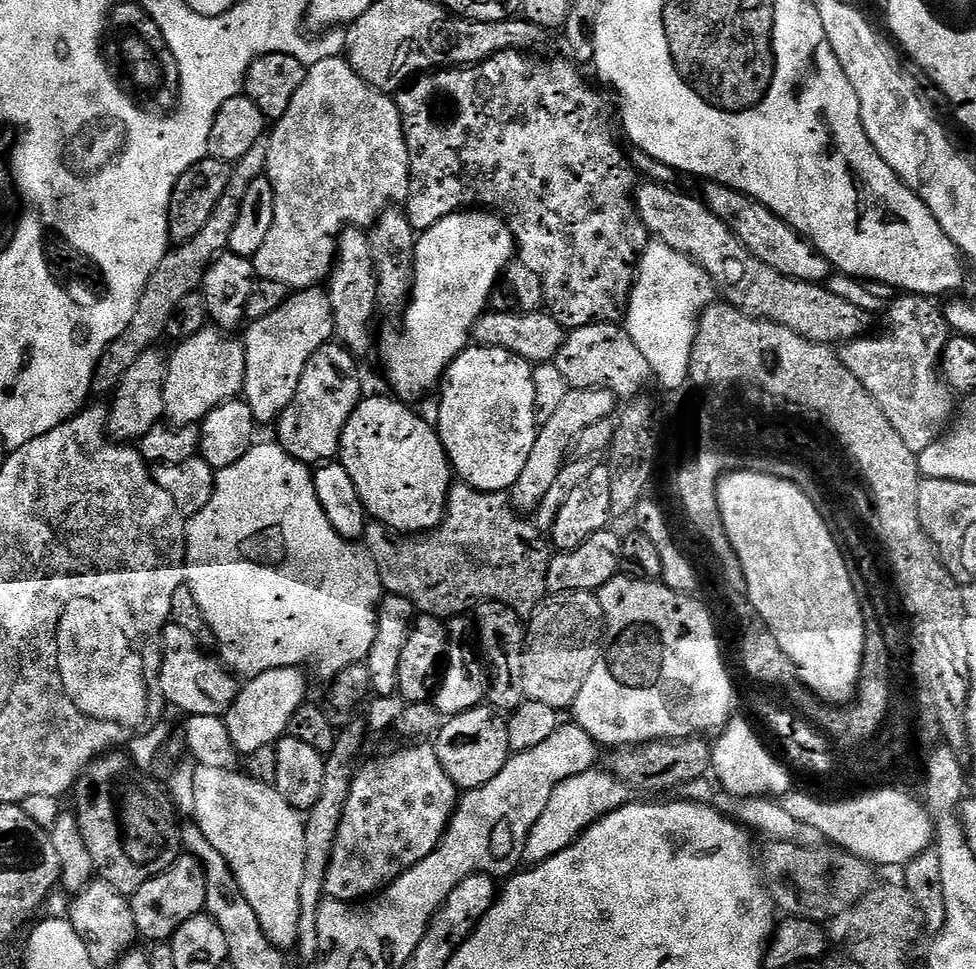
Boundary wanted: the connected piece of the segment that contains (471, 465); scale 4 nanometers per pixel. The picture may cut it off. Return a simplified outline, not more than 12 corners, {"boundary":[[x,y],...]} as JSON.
{"boundary":[[469,346],[434,427],[453,473],[507,493],[538,431],[532,369]]}

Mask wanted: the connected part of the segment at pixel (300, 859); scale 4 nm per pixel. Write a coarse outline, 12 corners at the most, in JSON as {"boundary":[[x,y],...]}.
{"boundary":[[195,771],[195,827],[268,941],[295,949],[301,813],[239,771]]}

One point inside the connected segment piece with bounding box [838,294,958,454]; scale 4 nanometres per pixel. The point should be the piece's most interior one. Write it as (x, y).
(902, 369)

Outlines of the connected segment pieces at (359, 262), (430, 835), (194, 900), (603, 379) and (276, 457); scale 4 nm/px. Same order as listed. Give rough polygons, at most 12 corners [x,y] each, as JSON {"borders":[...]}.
{"borders":[[[347,227],[326,281],[335,339],[373,355],[378,278],[368,232]],[[428,742],[356,773],[324,895],[436,852],[458,789]],[[181,854],[130,897],[156,942],[205,911],[208,876]],[[627,327],[571,329],[554,362],[569,389],[624,402],[654,380]],[[279,443],[219,469],[186,583],[240,678],[374,646],[380,575]]]}

